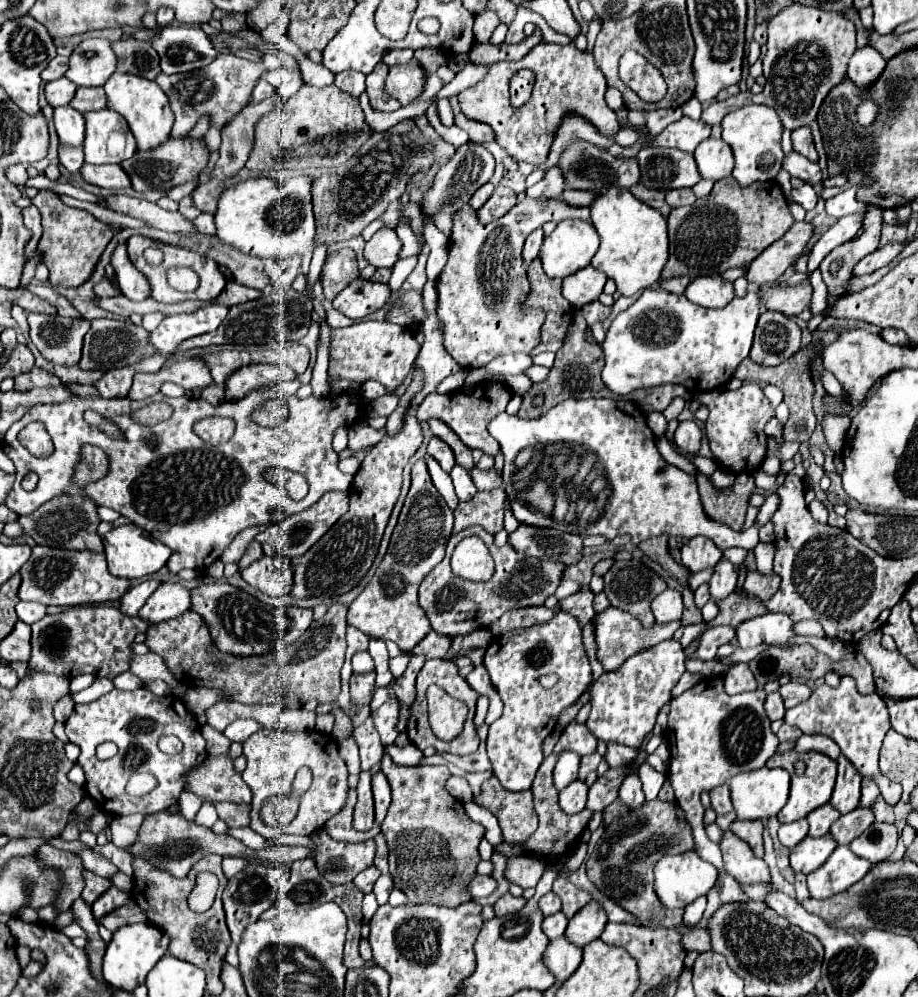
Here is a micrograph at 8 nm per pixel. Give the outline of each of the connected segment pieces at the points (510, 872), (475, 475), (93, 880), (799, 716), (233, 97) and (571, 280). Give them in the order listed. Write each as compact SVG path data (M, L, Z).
M522 855L508 860L505 876L523 889L535 888L545 869L545 864L538 858Z
M474 468L472 470L472 480L474 480L478 490L494 490L494 488L502 486L502 476L496 472L496 468L490 468L490 470Z
M82 870L84 876L84 890L82 890L82 898L86 904L92 904L94 900L98 900L102 896L102 892L106 892L110 888L110 880L96 876L88 870Z
M844 676L838 688L830 688L824 684L824 686L816 688L806 702L786 710L784 722L800 728L804 734L824 734L824 736L832 738L840 746L842 754L858 768L858 772L862 776L872 776L878 782L882 798L890 806L896 806L896 802L902 796L902 786L898 782L890 782L878 770L880 744L882 744L882 738L886 736L886 732L890 730L888 708L884 706L884 700L878 694L870 694L870 696L858 694L854 678Z
M274 49L262 54L262 58L258 62L222 52L222 54L218 54L218 58L214 58L204 68L198 68L198 70L192 70L192 72L186 72L186 74L172 74L172 76L160 74L156 78L156 84L170 98L170 106L172 106L172 112L176 116L172 136L184 138L198 124L198 120L202 116L210 118L210 126L216 126L218 130L222 130L250 102L252 90L254 90L256 82L262 78L262 74L279 67L299 69L299 65L292 55Z
M586 266L570 276L564 278L562 284L562 296L574 306L574 308L582 308L594 300L598 300L598 296L602 294L602 288L606 284L606 274Z

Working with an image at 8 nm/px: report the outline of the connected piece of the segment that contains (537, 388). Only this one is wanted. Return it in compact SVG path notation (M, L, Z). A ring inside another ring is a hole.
M576 312L576 318L572 322L572 326L568 328L568 334L566 334L566 340L564 340L564 346L556 352L556 360L554 360L554 366L550 368L550 374L544 382L538 382L538 384L532 384L532 388L522 396L522 406L518 410L516 416L520 418L540 418L542 414L546 414L552 406L560 404L562 400L566 398L612 398L612 400L618 400L616 394L610 394L610 390L606 390L602 378L600 378L600 370L602 370L602 348L594 342L590 342L586 338L586 320L582 318L580 312ZM534 394L546 394L546 402L542 408L534 410L530 406L530 398L534 398Z

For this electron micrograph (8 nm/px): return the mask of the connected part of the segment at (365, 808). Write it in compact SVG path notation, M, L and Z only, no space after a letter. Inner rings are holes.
M360 772L358 782L358 802L354 806L354 828L356 830L370 830L374 826L374 800L372 800L372 788L370 788L370 772Z

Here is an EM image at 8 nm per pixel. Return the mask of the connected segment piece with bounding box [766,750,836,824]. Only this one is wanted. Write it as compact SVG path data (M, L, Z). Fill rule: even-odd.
M788 750L788 752L776 752L768 762L766 766L770 768L784 768L788 770L788 774L792 776L792 788L790 788L790 798L786 802L786 806L778 812L778 820L782 824L786 822L794 822L794 820L800 820L800 818L806 818L812 810L816 810L818 806L826 804L832 796L832 790L834 790L834 782L836 782L836 760L832 758L826 758L826 754L820 754L820 752L796 752L796 750ZM796 760L804 760L806 762L806 772L802 776L794 776L794 762Z

